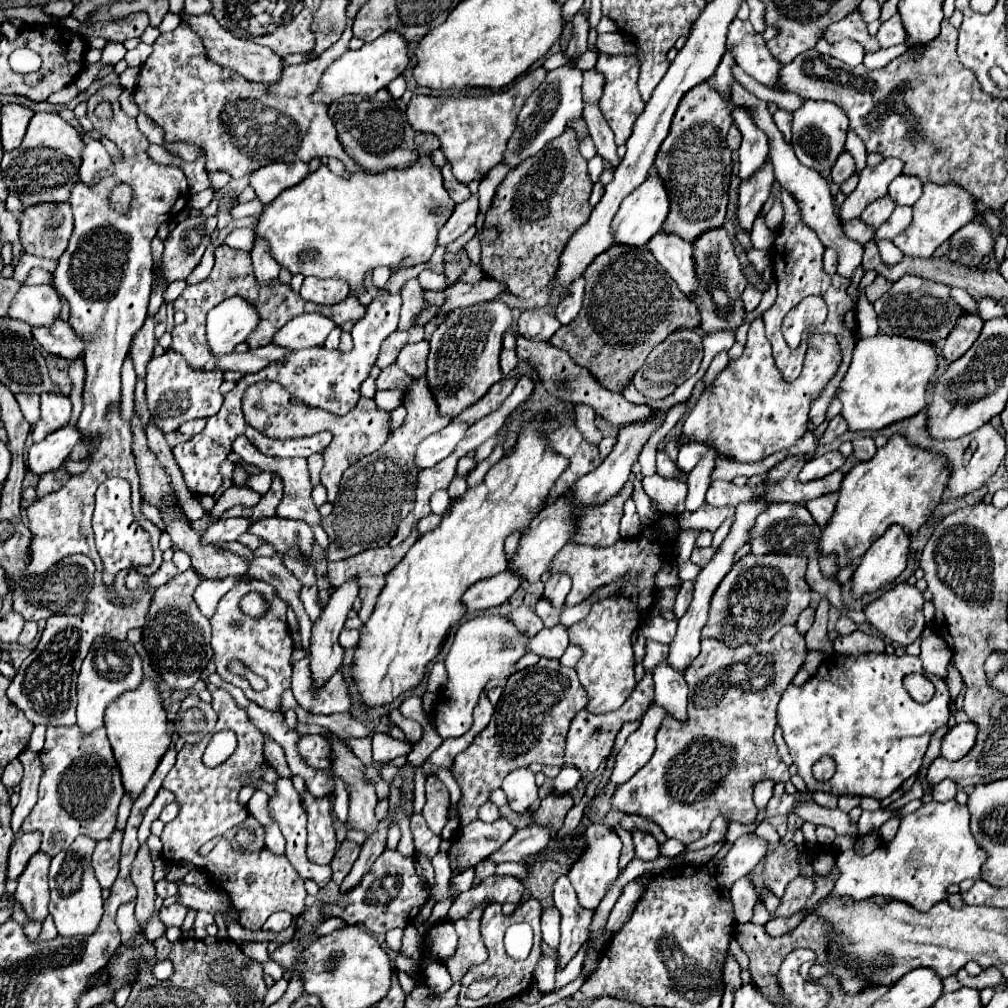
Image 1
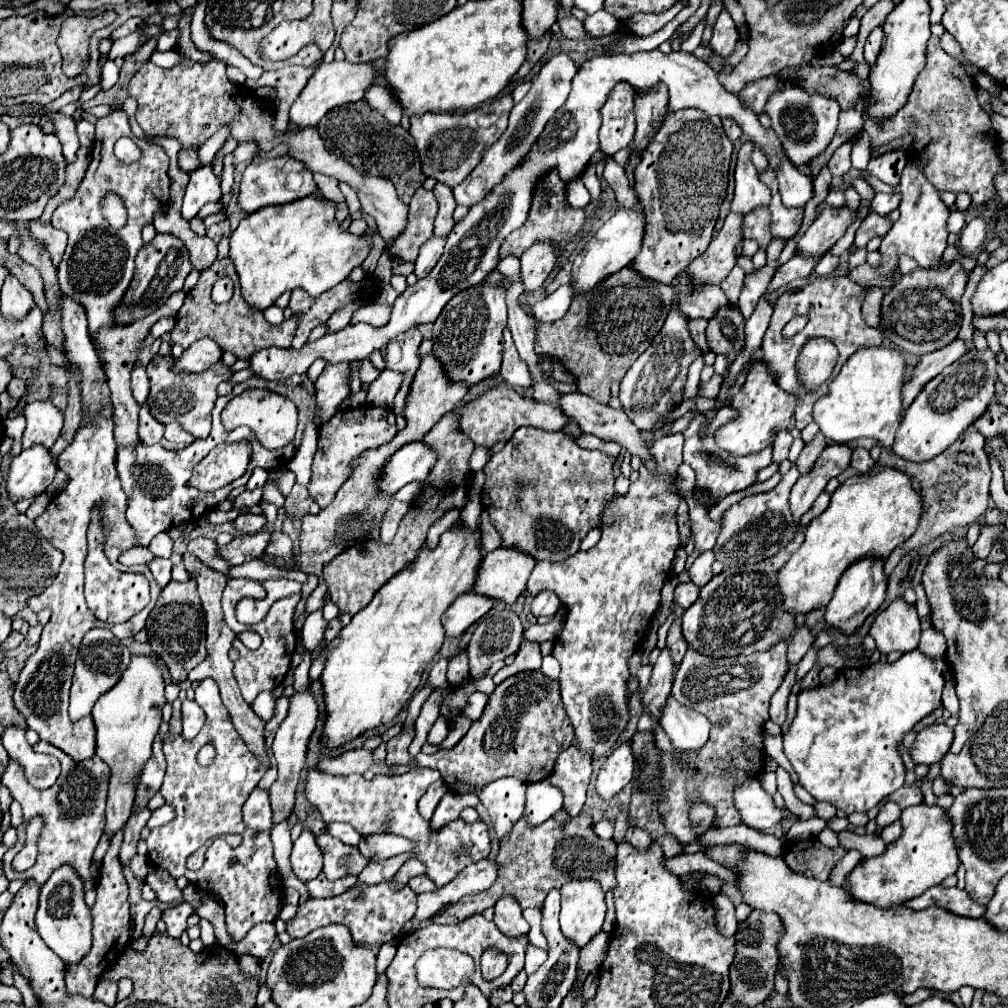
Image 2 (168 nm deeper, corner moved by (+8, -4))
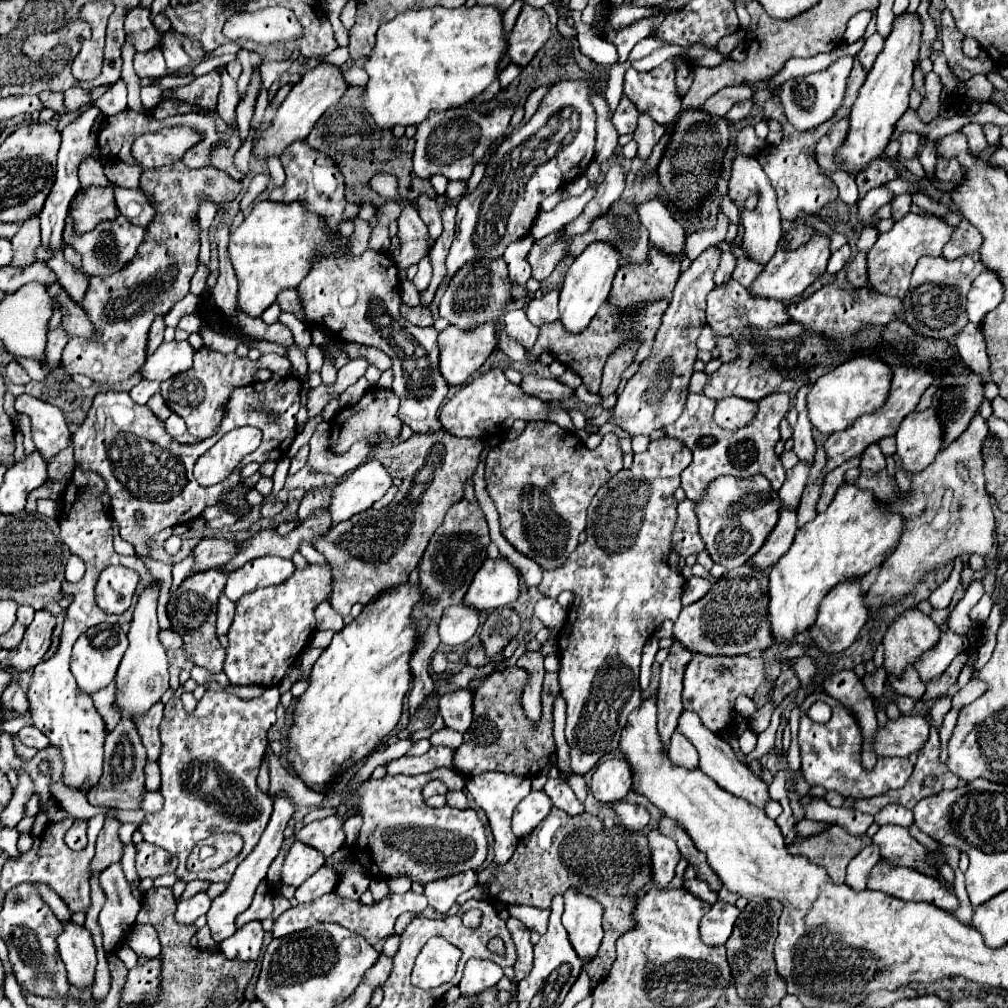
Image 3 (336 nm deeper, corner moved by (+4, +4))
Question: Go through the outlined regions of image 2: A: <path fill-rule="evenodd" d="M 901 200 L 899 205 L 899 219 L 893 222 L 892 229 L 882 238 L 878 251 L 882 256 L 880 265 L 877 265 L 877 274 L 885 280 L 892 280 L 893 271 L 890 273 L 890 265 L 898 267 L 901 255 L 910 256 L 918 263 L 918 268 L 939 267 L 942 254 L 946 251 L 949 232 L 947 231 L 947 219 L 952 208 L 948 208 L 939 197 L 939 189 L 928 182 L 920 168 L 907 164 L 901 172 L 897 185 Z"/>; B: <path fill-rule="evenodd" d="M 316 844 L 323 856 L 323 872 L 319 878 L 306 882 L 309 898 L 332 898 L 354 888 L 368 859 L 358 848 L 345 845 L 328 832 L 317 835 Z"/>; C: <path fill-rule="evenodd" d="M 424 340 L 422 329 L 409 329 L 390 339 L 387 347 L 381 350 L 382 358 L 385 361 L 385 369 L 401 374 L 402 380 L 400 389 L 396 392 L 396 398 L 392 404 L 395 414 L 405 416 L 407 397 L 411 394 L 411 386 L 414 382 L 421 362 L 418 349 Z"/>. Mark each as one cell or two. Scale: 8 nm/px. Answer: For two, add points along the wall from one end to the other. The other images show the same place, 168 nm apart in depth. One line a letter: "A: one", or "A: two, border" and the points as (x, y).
A: one
B: two, border (324, 872), (330, 880), (335, 880), (345, 874), (357, 875)
C: one

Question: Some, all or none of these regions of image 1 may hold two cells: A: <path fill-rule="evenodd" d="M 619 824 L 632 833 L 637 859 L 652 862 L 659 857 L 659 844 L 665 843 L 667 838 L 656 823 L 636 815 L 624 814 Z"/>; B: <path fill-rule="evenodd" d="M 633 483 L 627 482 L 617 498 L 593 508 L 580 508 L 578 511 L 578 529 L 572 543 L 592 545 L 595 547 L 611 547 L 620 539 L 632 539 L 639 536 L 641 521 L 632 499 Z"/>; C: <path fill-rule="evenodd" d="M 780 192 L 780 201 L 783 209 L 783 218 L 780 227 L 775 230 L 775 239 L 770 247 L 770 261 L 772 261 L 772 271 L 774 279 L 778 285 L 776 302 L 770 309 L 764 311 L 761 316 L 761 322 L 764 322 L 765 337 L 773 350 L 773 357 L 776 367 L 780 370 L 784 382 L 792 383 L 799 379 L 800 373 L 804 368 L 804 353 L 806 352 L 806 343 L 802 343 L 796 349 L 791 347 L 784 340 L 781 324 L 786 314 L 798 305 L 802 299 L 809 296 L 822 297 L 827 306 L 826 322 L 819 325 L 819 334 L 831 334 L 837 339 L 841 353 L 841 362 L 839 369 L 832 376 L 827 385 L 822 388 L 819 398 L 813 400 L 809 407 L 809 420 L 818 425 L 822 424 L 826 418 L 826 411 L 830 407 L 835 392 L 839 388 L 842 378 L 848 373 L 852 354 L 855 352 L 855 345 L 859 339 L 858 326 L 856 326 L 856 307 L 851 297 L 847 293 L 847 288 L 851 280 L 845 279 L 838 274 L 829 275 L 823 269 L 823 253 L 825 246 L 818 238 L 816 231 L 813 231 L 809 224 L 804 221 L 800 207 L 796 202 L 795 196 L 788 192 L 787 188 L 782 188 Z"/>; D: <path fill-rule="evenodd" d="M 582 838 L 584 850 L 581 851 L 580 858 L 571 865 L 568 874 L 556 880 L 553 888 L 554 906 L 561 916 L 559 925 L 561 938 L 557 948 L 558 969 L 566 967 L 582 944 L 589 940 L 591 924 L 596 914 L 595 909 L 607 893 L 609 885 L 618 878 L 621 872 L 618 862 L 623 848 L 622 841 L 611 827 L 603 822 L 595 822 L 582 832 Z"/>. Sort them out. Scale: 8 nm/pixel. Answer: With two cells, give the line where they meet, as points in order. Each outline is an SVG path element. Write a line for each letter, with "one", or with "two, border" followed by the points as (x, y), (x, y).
A: two, border (631, 832), (635, 829), (644, 830), (659, 843)
B: two, border (630, 497), (622, 505), (622, 514), (617, 525), (619, 533), (623, 538)
C: one
D: two, border (567, 874), (579, 903), (584, 907), (594, 910)

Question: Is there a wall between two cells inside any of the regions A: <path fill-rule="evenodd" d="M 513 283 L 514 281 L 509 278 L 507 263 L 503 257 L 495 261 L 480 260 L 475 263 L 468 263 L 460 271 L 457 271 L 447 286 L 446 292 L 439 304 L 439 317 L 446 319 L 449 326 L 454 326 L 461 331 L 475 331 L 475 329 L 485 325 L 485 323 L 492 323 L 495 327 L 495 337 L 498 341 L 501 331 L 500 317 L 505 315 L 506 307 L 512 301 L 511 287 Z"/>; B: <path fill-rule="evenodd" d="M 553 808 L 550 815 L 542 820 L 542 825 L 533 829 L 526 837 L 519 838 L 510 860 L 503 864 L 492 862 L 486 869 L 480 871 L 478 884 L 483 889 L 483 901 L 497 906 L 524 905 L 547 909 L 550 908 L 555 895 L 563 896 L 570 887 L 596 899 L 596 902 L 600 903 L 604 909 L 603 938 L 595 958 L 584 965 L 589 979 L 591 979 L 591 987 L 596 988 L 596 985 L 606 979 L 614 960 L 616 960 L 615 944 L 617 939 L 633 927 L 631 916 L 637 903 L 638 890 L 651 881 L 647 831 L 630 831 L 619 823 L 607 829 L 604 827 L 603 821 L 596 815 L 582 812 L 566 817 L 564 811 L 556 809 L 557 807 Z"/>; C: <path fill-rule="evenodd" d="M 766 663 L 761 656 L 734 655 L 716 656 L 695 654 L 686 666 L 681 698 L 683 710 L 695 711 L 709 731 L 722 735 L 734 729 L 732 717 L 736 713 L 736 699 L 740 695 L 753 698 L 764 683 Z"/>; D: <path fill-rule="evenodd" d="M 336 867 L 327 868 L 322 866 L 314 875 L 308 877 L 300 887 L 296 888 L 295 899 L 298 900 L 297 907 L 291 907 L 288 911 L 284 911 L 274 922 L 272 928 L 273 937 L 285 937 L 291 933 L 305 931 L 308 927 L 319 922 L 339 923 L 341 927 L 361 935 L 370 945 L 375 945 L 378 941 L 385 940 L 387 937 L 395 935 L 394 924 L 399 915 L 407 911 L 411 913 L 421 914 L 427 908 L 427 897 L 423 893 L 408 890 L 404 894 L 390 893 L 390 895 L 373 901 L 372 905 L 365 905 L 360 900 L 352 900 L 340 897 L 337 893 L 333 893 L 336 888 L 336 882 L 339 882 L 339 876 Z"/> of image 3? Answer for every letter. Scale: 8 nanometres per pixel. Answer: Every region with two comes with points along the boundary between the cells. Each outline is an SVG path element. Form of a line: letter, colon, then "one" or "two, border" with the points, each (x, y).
A: one
B: one
C: one
D: two, border (332, 892), (324, 893), (315, 899), (299, 904)

